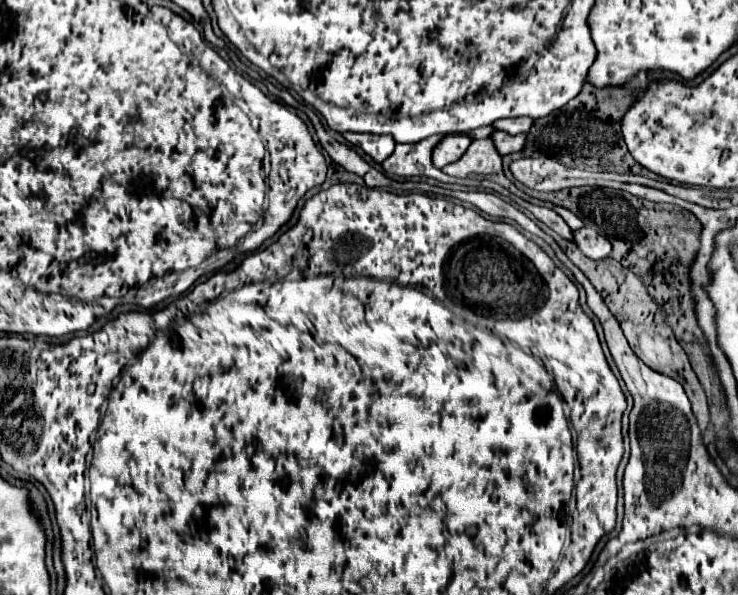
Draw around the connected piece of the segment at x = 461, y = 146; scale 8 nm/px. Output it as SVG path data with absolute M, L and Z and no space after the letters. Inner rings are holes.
M444 135L440 139L440 143L436 143L436 147L432 149L434 167L442 169L444 165L458 161L470 143L472 143L472 139L468 135Z

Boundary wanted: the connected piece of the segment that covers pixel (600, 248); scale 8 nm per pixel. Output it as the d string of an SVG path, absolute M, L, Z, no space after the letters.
M586 227L572 231L572 241L590 259L604 259L612 251L612 245L606 237L602 237L600 233L596 233L592 229L586 229Z

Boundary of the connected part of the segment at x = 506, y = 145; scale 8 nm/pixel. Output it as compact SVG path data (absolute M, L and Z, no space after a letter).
M494 131L494 133L490 135L490 139L492 139L492 143L494 143L494 147L496 147L496 151L498 151L500 155L516 153L516 151L520 151L520 149L524 147L524 143L526 143L526 135L524 135L524 133L522 133L522 135L506 135L504 131Z

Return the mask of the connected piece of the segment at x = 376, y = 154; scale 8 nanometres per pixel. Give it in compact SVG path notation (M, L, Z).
M344 133L344 139L352 145L364 149L376 163L382 163L394 151L394 139L390 135L370 135L370 133Z

